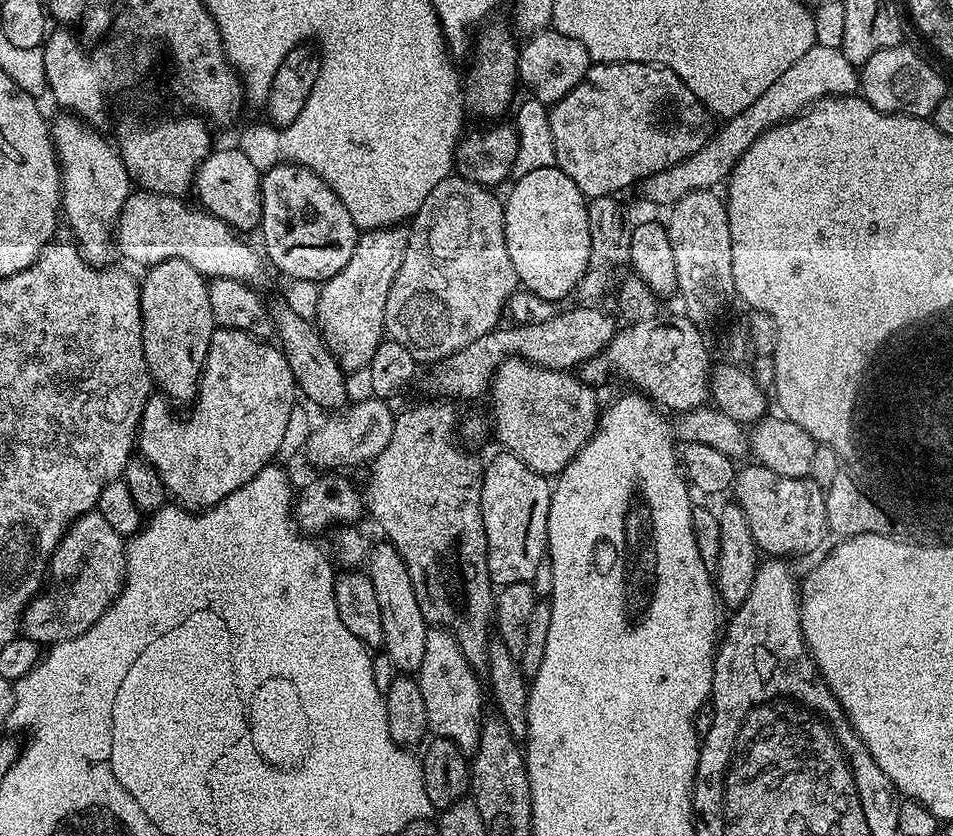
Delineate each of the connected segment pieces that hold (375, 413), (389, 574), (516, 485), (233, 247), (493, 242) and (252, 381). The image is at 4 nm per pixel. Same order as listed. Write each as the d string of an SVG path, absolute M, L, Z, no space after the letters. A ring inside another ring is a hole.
M367 399L358 401L356 405L353 403L339 414L329 415L332 416L329 420L313 427L305 442L303 455L308 456L314 467L320 468L316 470L348 470L344 468L352 468L355 464L368 466L374 458L378 458L378 454L382 454L382 450L386 450L386 446L390 446L396 421L393 409L388 409L389 405L383 400Z
M380 542L371 549L366 560L366 571L374 582L374 594L378 594L378 610L382 614L383 651L388 651L388 660L400 674L419 673L422 658L426 654L426 638L430 625L425 622L414 586L410 586L410 572L394 545Z
M501 451L500 456L493 458L489 464L483 465L484 481L482 482L482 522L486 530L488 543L488 569L493 585L527 584L534 578L534 570L538 570L538 562L546 559L548 550L548 515L552 501L553 485L549 477L541 472L530 470L526 462L517 456Z
M133 191L126 198L124 209L116 222L114 244L121 257L141 264L147 270L153 264L170 258L190 262L205 278L230 278L257 290L268 280L270 265L261 249L247 244L245 237L226 222L214 218L199 207L191 208L187 199L167 196L161 192Z
M455 174L447 176L422 202L422 206L417 210L415 216L410 221L408 228L408 245L406 246L406 258L402 258L402 266L398 269L398 274L394 274L394 286L390 286L390 294L386 294L386 318L384 319L384 331L387 339L398 342L410 350L410 354L418 362L435 362L450 354L457 352L462 346L468 346L478 338L482 338L488 332L493 332L501 323L502 313L505 311L507 302L512 293L517 291L518 281L514 262L510 262L510 254L506 250L506 236L504 234L504 205L501 197L496 197L491 187L483 184L475 184L469 180Z
M217 327L210 338L210 350L200 376L200 390L191 409L192 417L185 422L181 432L160 432L161 397L156 394L149 396L140 419L138 452L158 470L165 493L177 505L188 510L210 509L222 502L222 498L234 494L234 490L246 486L246 482L253 480L264 467L277 459L290 410L298 404L298 389L283 351L275 343L268 343L272 342L265 342L242 330Z

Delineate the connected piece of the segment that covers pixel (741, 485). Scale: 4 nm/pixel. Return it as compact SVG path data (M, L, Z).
M749 464L749 468L741 467L736 473L734 500L746 514L746 522L750 522L757 549L768 558L793 558L822 547L824 539L830 536L825 489L807 476L786 478L761 464Z

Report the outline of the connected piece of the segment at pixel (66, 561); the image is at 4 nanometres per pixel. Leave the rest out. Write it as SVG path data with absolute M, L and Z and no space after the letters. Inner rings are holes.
M85 512L72 523L54 550L47 571L50 583L32 597L24 610L23 635L37 646L51 646L86 634L86 630L90 630L90 626L94 626L94 622L98 622L98 618L102 618L102 614L106 614L108 607L120 597L127 571L125 537L120 536L100 512Z

